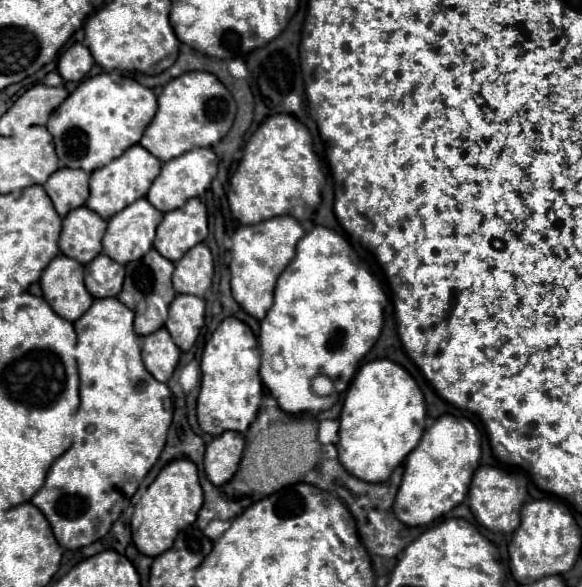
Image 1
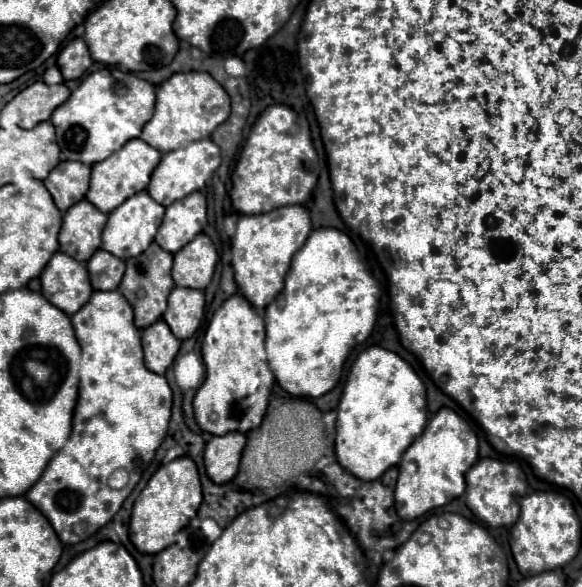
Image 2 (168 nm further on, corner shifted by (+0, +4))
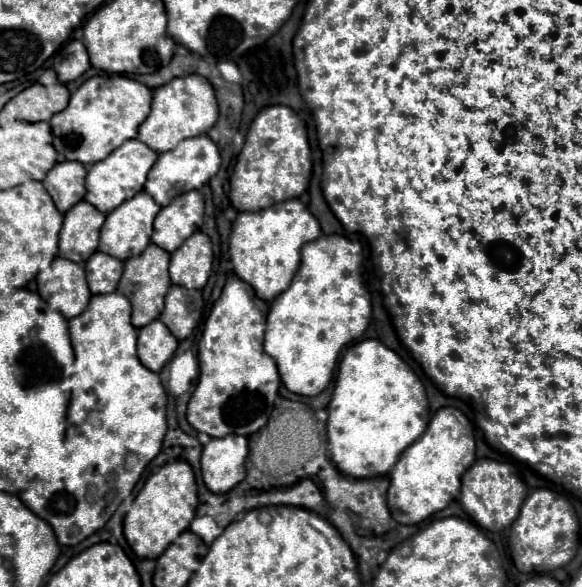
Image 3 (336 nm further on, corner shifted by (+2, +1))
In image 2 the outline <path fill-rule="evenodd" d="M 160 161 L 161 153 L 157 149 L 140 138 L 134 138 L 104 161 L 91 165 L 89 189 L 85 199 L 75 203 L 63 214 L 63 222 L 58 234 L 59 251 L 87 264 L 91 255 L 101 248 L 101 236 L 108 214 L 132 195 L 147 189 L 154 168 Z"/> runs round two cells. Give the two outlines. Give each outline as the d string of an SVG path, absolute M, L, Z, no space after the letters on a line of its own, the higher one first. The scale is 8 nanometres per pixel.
M140 138L130 139L119 151L107 159L91 165L89 189L85 198L94 204L98 210L109 214L132 195L147 189L154 168L160 161L161 153L157 149Z
M86 198L63 214L58 234L59 251L87 264L91 255L101 248L101 236L108 214L98 210Z

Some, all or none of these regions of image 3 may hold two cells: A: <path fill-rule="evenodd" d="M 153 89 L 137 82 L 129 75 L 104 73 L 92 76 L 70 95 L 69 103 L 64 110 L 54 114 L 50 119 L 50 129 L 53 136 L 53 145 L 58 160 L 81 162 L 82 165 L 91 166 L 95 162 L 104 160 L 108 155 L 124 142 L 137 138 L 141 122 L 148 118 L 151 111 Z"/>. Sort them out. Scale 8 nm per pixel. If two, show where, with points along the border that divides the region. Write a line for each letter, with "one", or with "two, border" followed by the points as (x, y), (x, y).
A: one

